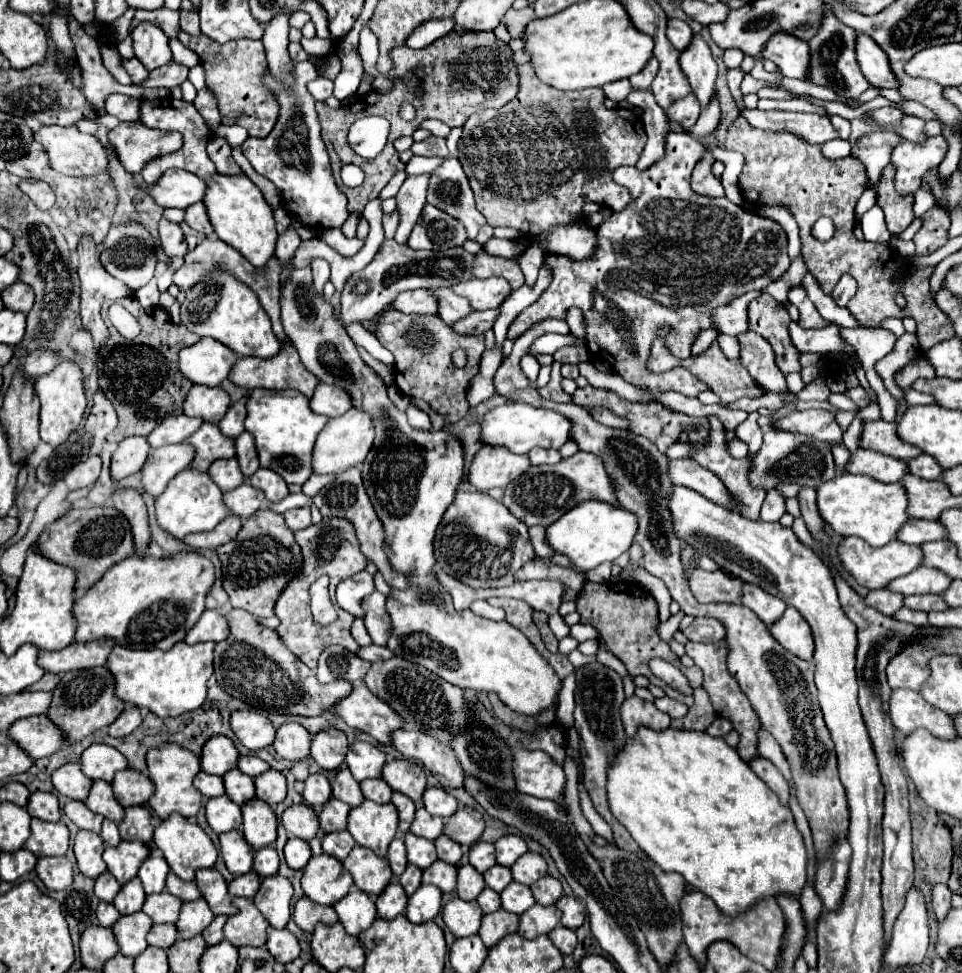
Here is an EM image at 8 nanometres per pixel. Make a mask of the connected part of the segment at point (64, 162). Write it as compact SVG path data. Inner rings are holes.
M42 126L40 130L34 132L34 142L42 144L48 158L50 158L50 168L66 174L66 176L94 176L100 172L106 172L108 168L108 156L106 148L98 142L96 136L80 132L76 126Z

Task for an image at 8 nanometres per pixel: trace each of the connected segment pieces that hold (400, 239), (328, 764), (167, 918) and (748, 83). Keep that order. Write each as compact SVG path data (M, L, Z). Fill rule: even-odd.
M428 174L422 176L410 176L406 178L406 182L402 184L400 192L396 194L396 202L398 202L398 214L400 214L400 224L398 230L394 234L398 244L406 244L410 238L410 232L414 228L414 224L418 222L422 208L426 204L426 188L428 188Z
M326 728L312 738L312 758L324 770L338 770L348 752L348 740L342 730Z
M160 892L160 894L150 894L142 910L154 920L154 924L166 924L166 922L174 924L178 920L180 906L182 906L180 898L168 892Z
M746 74L742 80L742 94L750 94L750 92L758 92L760 88L770 86L766 80L756 80L752 74Z

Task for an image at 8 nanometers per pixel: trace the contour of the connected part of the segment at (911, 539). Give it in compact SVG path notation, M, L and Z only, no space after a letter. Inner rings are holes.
M908 520L902 530L898 530L896 538L902 540L904 544L926 544L932 540L942 540L946 536L944 526L940 526L940 522L934 520Z

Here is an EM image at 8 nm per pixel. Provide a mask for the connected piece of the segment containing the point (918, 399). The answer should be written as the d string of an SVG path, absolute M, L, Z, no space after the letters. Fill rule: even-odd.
M910 390L904 394L904 400L908 406L914 406L914 404L932 404L934 398L928 396L928 394L922 394L922 392L916 392L916 390Z

